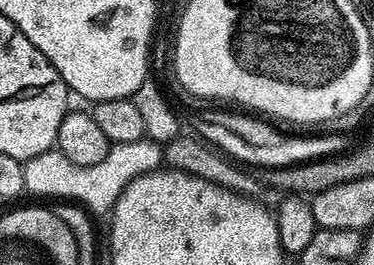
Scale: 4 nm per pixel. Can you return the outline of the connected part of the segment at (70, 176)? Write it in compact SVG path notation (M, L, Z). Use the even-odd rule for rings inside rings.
M150 139L121 143L112 145L109 155L105 155L101 163L93 163L93 167L77 167L77 163L69 163L69 159L65 159L58 148L50 149L47 153L22 162L23 188L35 197L59 197L55 199L78 203L92 214L107 215L114 209L121 191L129 187L134 177L154 173L164 164L163 150L164 146L160 142Z

